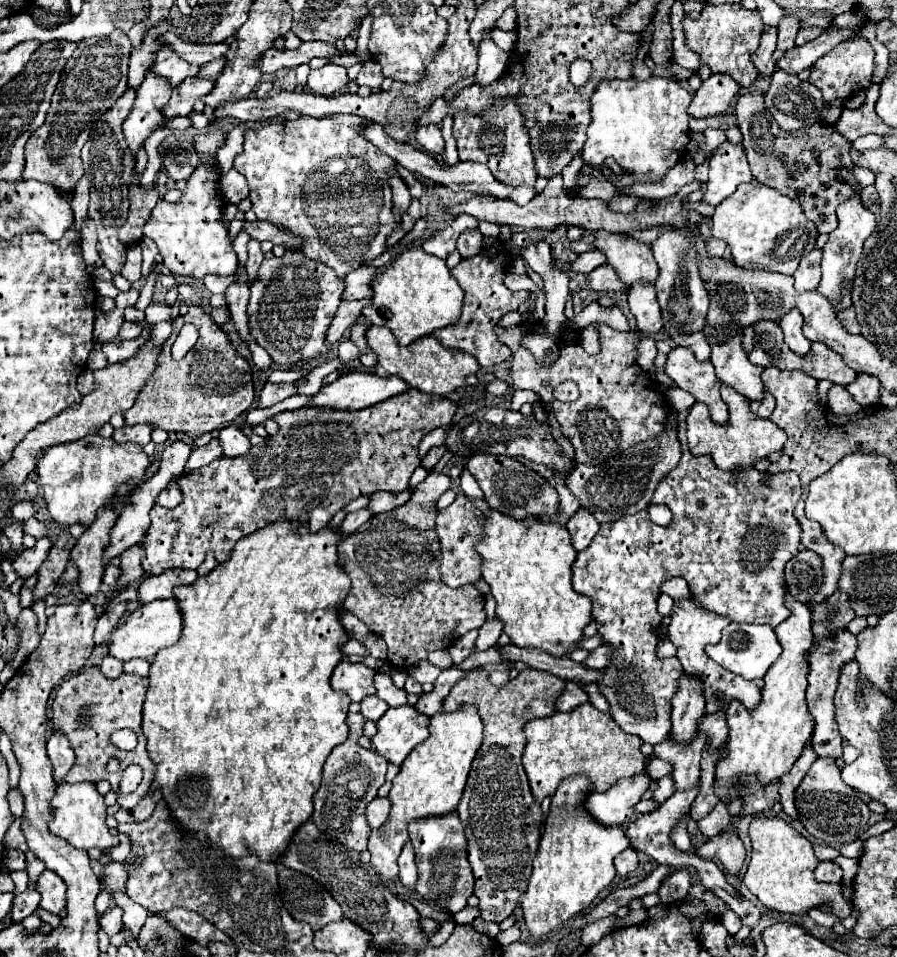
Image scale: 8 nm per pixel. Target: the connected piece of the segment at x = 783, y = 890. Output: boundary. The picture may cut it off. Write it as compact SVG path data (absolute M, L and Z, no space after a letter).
M754 817L750 823L752 853L744 875L744 885L768 907L780 913L804 915L812 907L826 905L830 901L832 913L840 919L852 913L850 903L842 897L840 885L820 883L814 877L814 869L820 863L812 851L812 843L802 837L790 823L780 817Z

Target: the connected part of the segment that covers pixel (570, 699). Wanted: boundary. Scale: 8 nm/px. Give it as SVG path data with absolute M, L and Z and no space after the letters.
M572 681L566 683L566 691L562 693L562 697L558 697L558 703L556 703L556 711L572 711L574 707L582 705L588 701L588 695Z

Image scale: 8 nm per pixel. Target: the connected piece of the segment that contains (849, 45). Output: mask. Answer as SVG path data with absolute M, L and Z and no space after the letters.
M864 39L846 40L840 43L838 47L834 47L828 55L824 55L822 59L818 59L812 65L812 75L810 75L810 83L814 83L822 95L824 101L834 101L834 99L848 99L852 97L858 89L864 89L866 83L872 83L872 71L874 71L874 49L872 45Z

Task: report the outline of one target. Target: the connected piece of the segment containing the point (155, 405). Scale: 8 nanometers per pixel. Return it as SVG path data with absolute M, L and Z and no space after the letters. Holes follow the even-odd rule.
M190 307L190 311L182 317L178 317L176 321L172 321L174 333L170 335L168 343L164 343L162 347L162 359L158 359L158 371L154 371L154 375L146 381L146 387L142 387L142 391L138 393L136 403L132 405L132 409L128 409L126 415L126 425L136 425L136 423L154 423L164 431L182 431L188 437L196 439L204 433L212 433L214 429L220 429L224 425L228 425L230 421L238 419L240 415L248 413L252 403L254 403L254 385L252 385L252 369L248 365L246 359L242 359L242 355L238 355L238 351L234 351L234 347L230 347L226 333L222 331L220 325L216 325L208 313L204 313L202 307ZM192 323L198 329L198 341L192 347L192 351L180 359L174 361L170 355L170 347L178 335L178 331L186 325Z

